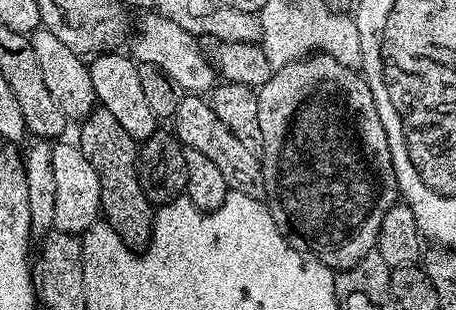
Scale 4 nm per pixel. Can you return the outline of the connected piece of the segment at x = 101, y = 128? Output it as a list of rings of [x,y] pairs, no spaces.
[[[103,107],[93,109],[89,117],[83,118],[81,125],[84,126],[80,129],[78,144],[98,175],[98,183],[100,184],[100,211],[103,220],[116,232],[123,248],[133,251],[147,249],[148,244],[152,242],[152,228],[154,227],[156,214],[152,200],[142,191],[140,170],[137,168],[138,143],[126,131],[126,127],[122,127],[122,123],[118,123],[118,119],[114,119],[114,115],[110,115],[110,111],[106,111]]]

